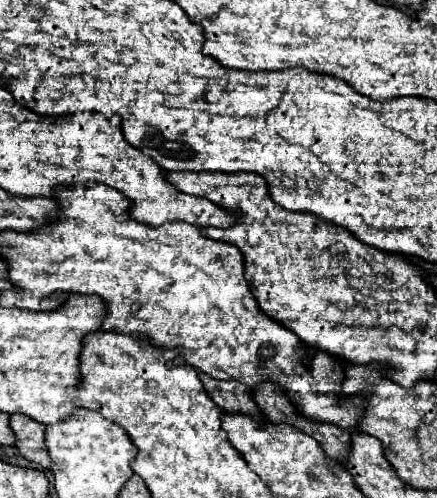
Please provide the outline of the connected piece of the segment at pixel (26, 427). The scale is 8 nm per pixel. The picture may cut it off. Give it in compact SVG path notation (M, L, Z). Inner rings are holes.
M11 414L11 430L17 436L15 446L19 452L47 470L51 466L51 458L45 450L45 426L33 422L33 418L25 418L25 414Z

